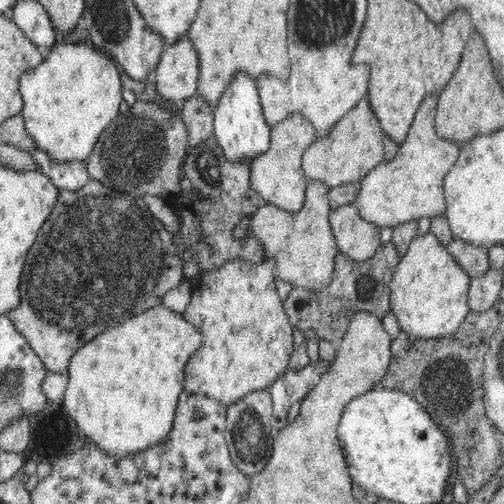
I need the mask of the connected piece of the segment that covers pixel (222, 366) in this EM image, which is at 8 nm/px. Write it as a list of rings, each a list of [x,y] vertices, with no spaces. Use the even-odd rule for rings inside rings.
[[[268,256],[262,264],[248,264],[248,261],[233,257],[226,260],[220,270],[210,271],[200,278],[200,288],[192,292],[192,304],[182,313],[183,317],[193,324],[203,337],[201,348],[192,355],[185,365],[184,390],[192,395],[203,395],[219,401],[228,408],[246,397],[249,392],[262,388],[270,388],[279,380],[288,368],[293,354],[293,326],[285,313],[283,301],[274,288],[276,261]],[[200,298],[202,303],[194,304]]]

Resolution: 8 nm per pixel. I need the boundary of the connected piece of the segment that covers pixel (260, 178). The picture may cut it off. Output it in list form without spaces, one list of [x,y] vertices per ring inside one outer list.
[[[292,112],[288,118],[274,124],[271,129],[271,143],[266,152],[254,156],[250,161],[250,184],[268,204],[298,212],[305,201],[309,178],[302,166],[302,154],[315,140],[315,128],[300,112]]]

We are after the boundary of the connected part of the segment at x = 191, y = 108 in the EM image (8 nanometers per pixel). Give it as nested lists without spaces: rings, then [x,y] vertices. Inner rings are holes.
[[[196,92],[183,104],[180,111],[181,119],[188,130],[189,146],[206,143],[214,136],[214,111],[204,97]]]

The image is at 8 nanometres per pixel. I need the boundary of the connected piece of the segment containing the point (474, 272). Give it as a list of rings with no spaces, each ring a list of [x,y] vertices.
[[[452,238],[446,246],[452,258],[472,279],[484,274],[489,266],[488,248],[468,244],[459,238]]]

